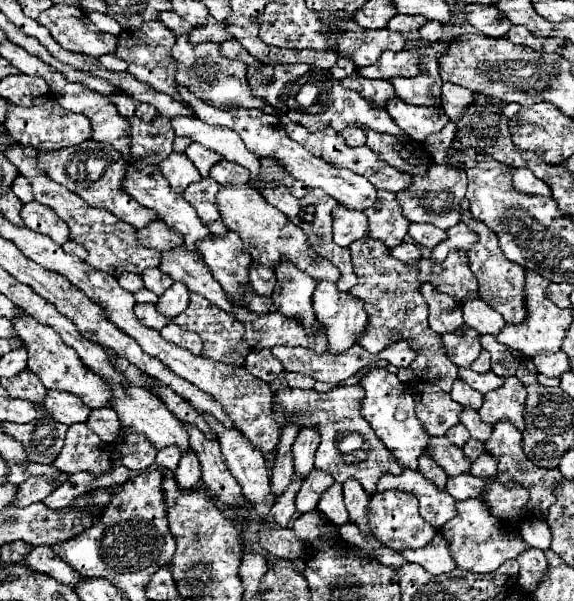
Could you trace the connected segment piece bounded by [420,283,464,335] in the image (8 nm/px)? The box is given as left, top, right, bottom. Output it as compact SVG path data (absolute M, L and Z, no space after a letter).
M424 283L420 287L420 291L428 303L428 323L430 323L432 331L442 335L452 329L458 329L464 323L462 309L450 295L440 293L438 289L434 289L428 283Z

